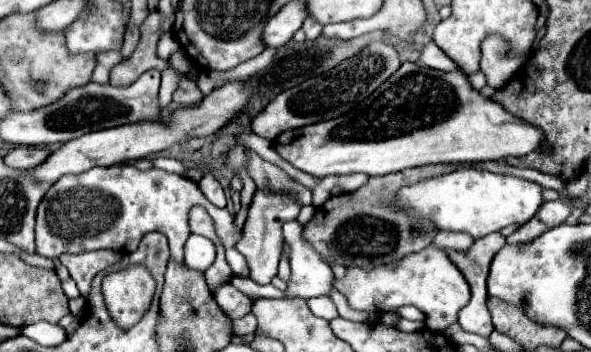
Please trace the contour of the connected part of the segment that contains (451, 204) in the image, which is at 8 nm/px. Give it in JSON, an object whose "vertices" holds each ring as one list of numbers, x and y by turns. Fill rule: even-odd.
{"vertices":[[459,169,443,177,403,187,391,203,395,209,405,209,409,215,431,219,439,231,463,231,479,239,507,225,527,223,543,203,543,187,521,177,497,175,487,169]]}

